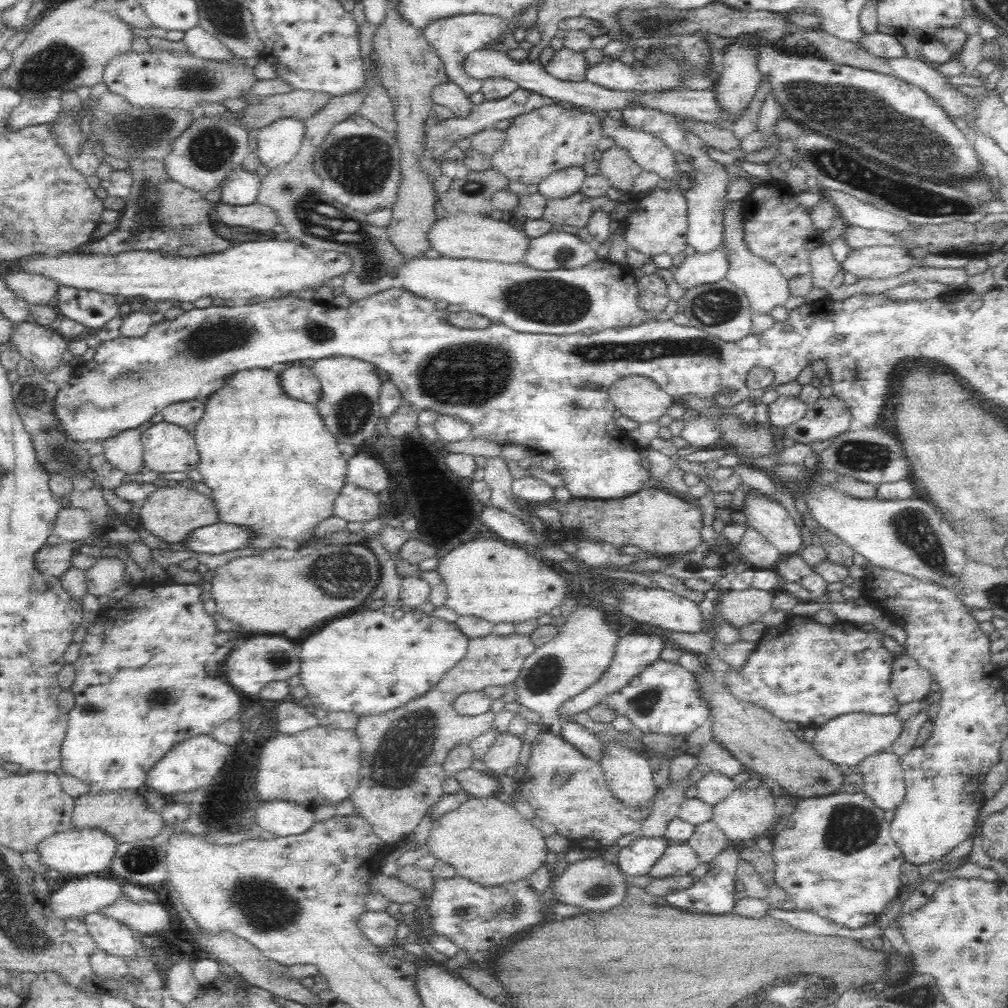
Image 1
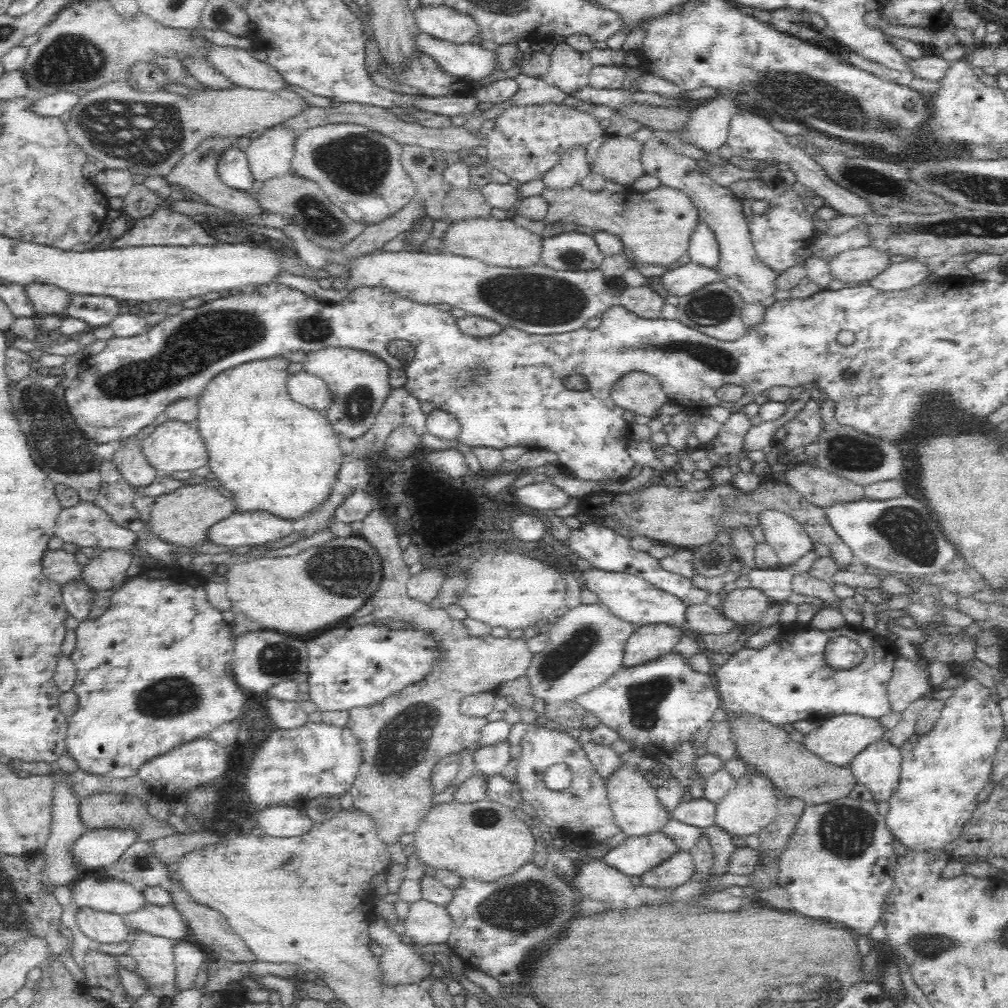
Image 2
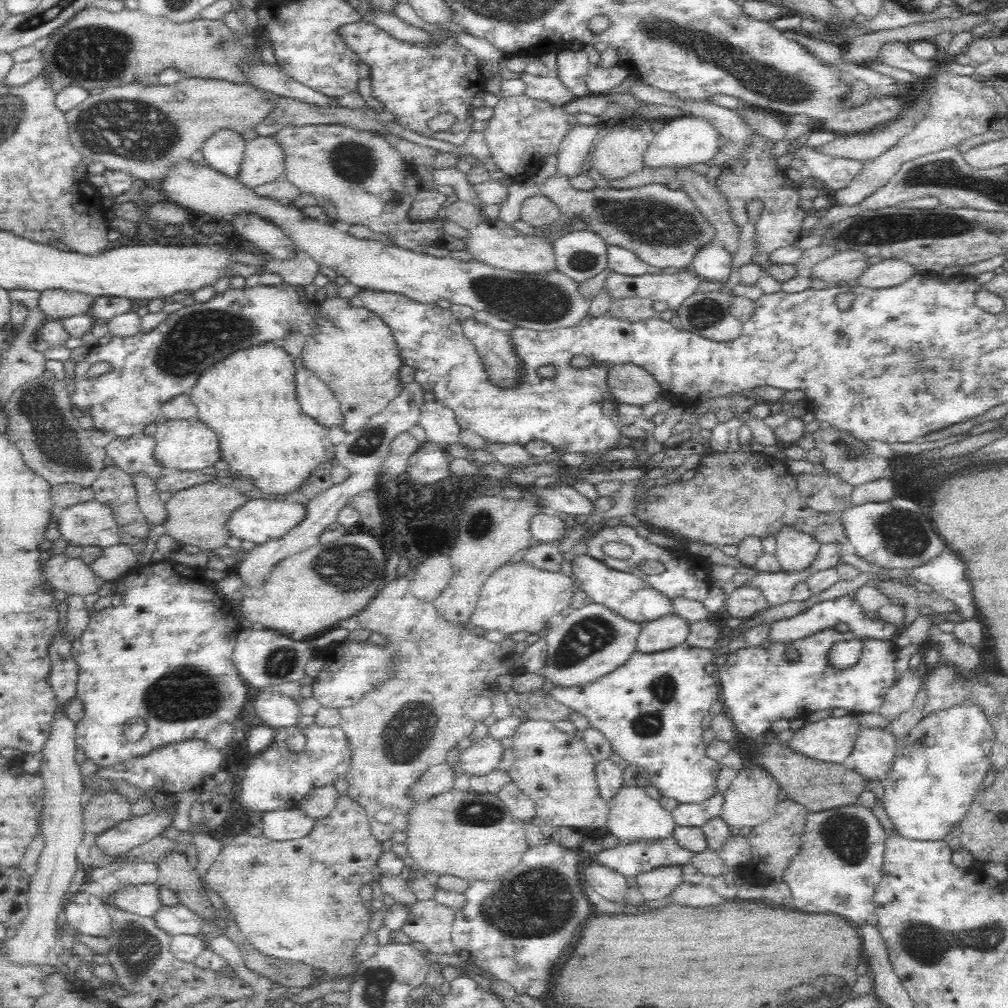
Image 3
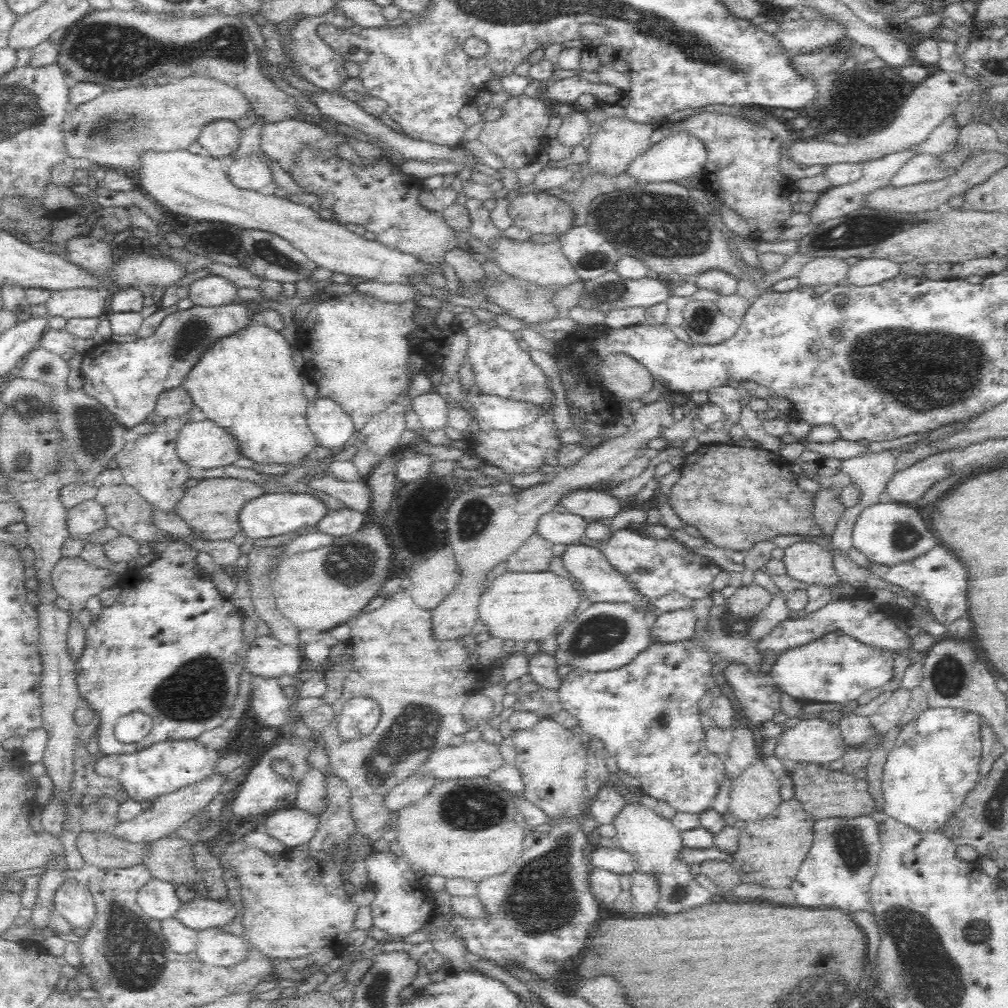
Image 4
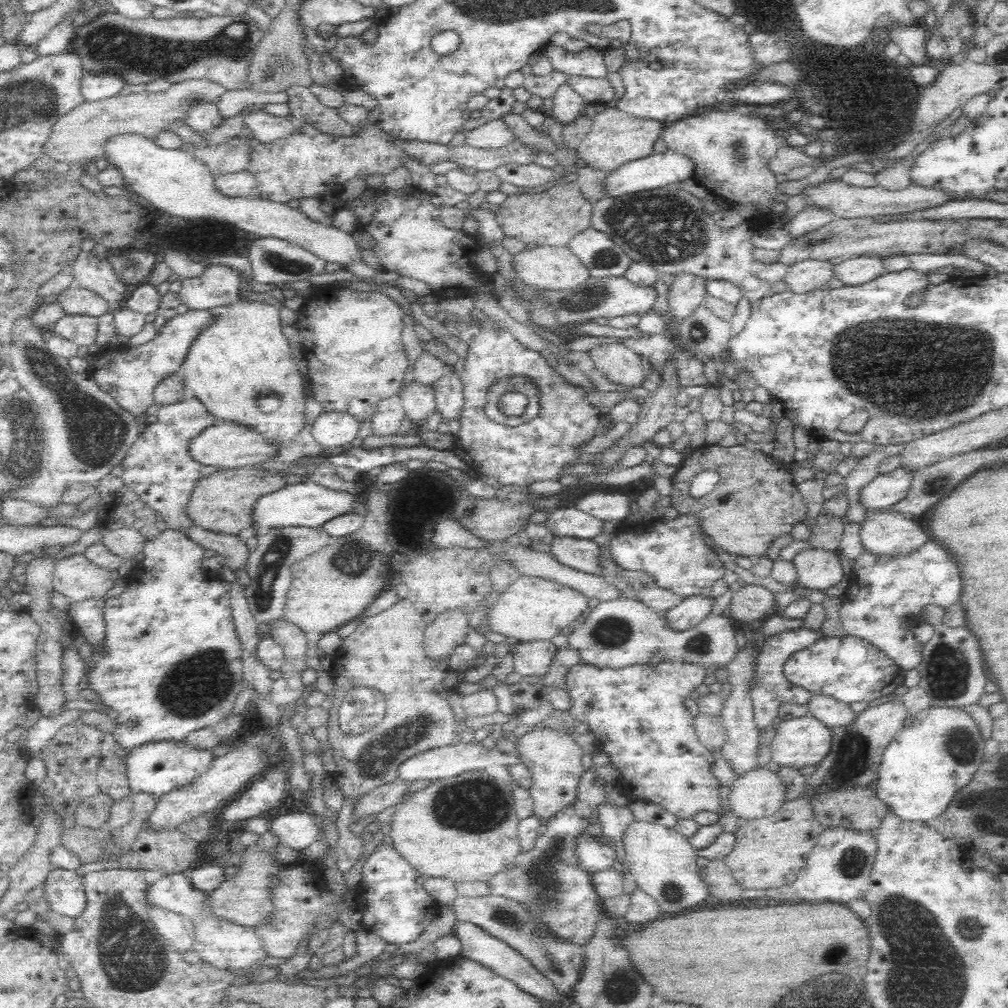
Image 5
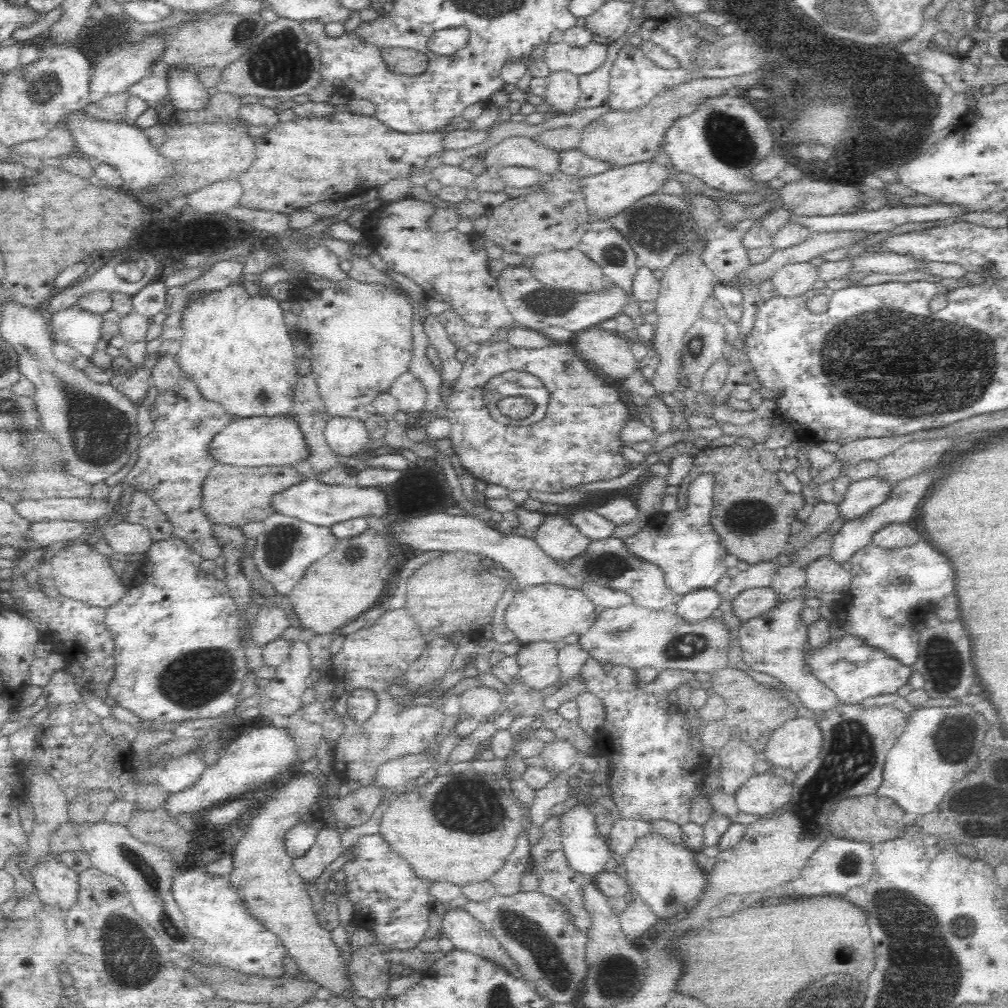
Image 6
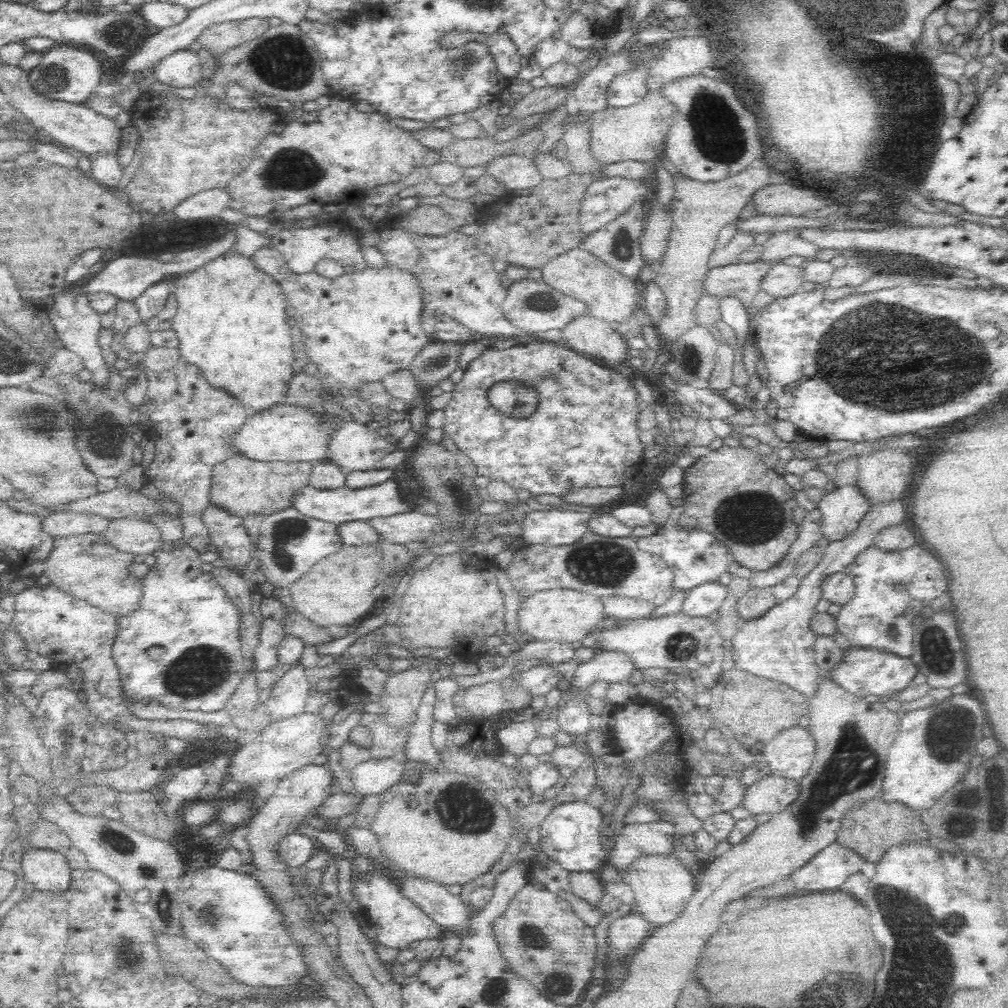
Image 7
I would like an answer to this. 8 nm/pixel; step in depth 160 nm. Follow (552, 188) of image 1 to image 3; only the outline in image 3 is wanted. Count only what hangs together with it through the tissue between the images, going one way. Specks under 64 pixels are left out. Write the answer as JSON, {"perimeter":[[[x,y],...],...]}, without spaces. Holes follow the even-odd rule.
{"perimeter":[[[574,124],[566,136],[562,138],[557,152],[557,173],[572,178],[582,173],[580,167],[592,146],[596,143],[596,135],[601,126]]]}

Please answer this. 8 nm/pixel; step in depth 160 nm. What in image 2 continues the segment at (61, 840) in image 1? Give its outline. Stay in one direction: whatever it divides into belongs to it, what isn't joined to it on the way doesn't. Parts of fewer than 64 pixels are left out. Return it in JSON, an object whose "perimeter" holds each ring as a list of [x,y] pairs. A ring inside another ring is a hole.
{"perimeter":[[[133,827],[85,831],[73,846],[75,862],[80,869],[107,869],[138,841]]]}

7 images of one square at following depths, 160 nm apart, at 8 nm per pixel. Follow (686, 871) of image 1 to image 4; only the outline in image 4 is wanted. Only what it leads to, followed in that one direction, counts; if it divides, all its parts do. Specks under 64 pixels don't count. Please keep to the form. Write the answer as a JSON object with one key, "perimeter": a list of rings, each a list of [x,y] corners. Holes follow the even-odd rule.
{"perimeter":[[[635,870],[630,873],[631,887],[629,889],[632,895],[631,914],[634,916],[642,916],[642,914],[650,914],[659,902],[658,885],[656,885],[656,877],[650,874],[642,874]]]}

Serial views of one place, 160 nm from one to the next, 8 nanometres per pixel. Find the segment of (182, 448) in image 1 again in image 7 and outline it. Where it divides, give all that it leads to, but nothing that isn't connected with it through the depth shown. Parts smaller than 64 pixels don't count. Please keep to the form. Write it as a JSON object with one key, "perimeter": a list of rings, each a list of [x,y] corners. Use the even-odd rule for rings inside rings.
{"perimeter":[[[280,402],[272,408],[258,410],[258,414],[252,416],[236,434],[232,445],[236,453],[256,461],[324,462],[327,461],[330,442],[342,424],[342,418],[334,414],[323,416],[311,408],[302,408],[297,404],[286,406],[286,403]]]}

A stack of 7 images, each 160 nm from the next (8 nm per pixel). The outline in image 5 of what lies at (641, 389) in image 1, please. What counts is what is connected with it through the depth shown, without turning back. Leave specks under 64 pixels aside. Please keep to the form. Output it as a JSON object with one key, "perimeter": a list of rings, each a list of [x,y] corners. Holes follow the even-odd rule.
{"perimeter":[[[599,343],[586,352],[593,360],[597,374],[605,381],[622,384],[622,386],[641,386],[645,369],[643,369],[638,355],[624,343]]]}

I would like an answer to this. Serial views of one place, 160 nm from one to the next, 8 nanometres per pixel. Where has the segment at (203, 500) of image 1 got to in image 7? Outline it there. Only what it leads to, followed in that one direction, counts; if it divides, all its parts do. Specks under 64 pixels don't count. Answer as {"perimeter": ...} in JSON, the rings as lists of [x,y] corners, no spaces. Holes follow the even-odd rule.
{"perimeter":[[[236,453],[215,466],[209,502],[236,516],[258,513],[267,517],[294,506],[294,496],[309,486],[312,470],[308,462],[256,461]]]}

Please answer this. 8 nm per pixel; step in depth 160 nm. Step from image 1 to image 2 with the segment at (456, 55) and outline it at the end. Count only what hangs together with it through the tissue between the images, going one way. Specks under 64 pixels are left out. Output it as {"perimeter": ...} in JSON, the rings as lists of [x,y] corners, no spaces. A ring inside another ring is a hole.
{"perimeter":[[[420,4],[414,12],[416,27],[425,34],[454,44],[468,44],[479,35],[476,22],[451,6]]]}

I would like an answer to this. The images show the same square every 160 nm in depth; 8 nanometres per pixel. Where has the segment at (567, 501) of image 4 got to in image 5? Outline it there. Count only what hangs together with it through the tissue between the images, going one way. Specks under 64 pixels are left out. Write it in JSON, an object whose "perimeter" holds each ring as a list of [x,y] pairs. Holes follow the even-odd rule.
{"perimeter":[[[594,492],[576,502],[575,508],[603,520],[604,522],[624,521],[631,513],[633,504],[626,494]]]}

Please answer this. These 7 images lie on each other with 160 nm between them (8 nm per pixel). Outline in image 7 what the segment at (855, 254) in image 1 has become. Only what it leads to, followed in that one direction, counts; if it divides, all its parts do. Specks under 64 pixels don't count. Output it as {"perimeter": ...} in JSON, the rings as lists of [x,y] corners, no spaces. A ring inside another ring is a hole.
{"perimeter":[[[784,262],[773,264],[768,268],[768,272],[764,274],[760,282],[760,291],[775,299],[792,296],[805,287],[802,268]]]}

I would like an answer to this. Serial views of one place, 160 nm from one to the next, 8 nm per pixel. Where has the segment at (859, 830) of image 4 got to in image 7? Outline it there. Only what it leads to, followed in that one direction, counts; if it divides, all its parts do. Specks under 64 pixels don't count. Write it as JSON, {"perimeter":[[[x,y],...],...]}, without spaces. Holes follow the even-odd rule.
{"perimeter":[[[832,843],[814,855],[802,868],[791,874],[796,888],[808,892],[824,892],[836,890],[852,874],[860,872],[864,864],[860,855],[848,850],[840,844]]]}

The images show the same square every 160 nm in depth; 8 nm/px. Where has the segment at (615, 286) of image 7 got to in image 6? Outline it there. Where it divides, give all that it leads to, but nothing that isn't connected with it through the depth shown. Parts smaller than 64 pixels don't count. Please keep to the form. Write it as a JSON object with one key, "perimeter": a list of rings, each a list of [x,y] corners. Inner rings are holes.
{"perimeter":[[[578,247],[539,254],[532,259],[530,272],[546,288],[580,294],[605,291],[614,285]]]}

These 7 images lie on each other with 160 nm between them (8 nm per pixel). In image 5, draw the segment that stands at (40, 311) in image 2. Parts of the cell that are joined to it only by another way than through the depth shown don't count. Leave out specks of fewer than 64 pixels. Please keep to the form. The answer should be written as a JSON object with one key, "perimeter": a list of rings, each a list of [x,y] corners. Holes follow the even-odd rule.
{"perimeter":[[[70,286],[64,289],[55,300],[62,305],[65,314],[88,314],[96,318],[107,313],[107,302],[92,290]]]}

